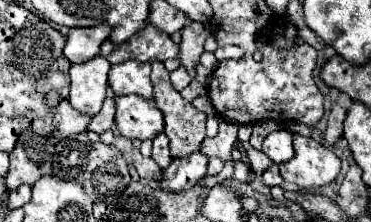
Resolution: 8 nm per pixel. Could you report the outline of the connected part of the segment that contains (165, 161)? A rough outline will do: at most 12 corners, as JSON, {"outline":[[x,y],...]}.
{"outline":[[165,133],[153,139],[151,157],[161,169],[171,163],[169,139]]}

